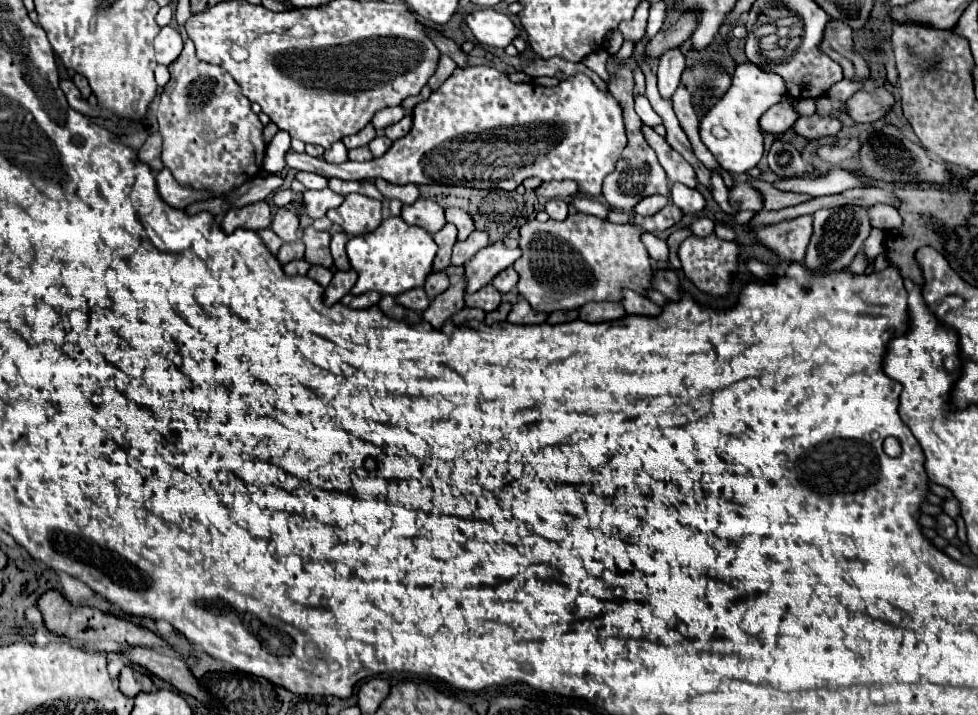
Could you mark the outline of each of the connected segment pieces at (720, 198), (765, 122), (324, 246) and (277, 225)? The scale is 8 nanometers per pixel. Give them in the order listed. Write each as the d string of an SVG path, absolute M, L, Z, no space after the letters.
M712 173L712 195L714 195L714 201L722 207L724 213L728 215L738 215L738 211L730 205L730 199L728 199L728 189L726 185L722 183L722 177L718 173Z
M782 101L782 103L776 103L772 105L762 117L760 117L760 127L768 133L774 133L774 135L780 135L784 131L788 131L796 119L798 119L798 111L794 109L794 105L790 101Z
M314 227L304 229L304 243L306 243L306 261L312 265L332 267L332 255L330 255L330 233L328 231L316 231Z
M278 209L278 213L274 215L274 221L270 225L270 229L282 239L282 241L296 241L298 239L298 217L288 211L288 209Z

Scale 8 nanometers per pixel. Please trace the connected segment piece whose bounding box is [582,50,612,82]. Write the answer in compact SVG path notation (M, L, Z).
M605 50L592 53L582 60L582 63L596 72L605 82L610 81L611 74L606 69L609 54Z

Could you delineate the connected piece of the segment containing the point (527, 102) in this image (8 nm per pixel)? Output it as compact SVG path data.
M468 67L456 69L432 95L418 103L412 111L414 125L408 135L392 143L388 153L380 159L366 163L346 161L340 165L328 163L322 157L310 157L308 153L286 153L286 165L296 171L312 171L328 179L386 179L396 185L464 185L464 187L488 187L514 191L528 177L540 177L542 181L572 179L580 185L580 193L598 197L602 181L612 173L616 157L626 145L626 127L622 117L622 105L610 91L598 89L584 73L570 75L556 87L542 87L536 83L512 83L506 73L492 67Z

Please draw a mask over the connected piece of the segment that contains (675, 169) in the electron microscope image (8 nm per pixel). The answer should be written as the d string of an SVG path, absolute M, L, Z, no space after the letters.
M644 125L644 137L646 137L648 145L656 151L658 161L660 161L662 169L666 171L666 175L668 175L668 179L670 179L672 183L678 181L678 183L684 183L684 185L688 185L688 187L692 187L692 189L698 185L696 173L694 173L692 165L690 165L680 153L676 153L676 151L664 141L664 137L660 137L652 127L646 127L646 125Z

